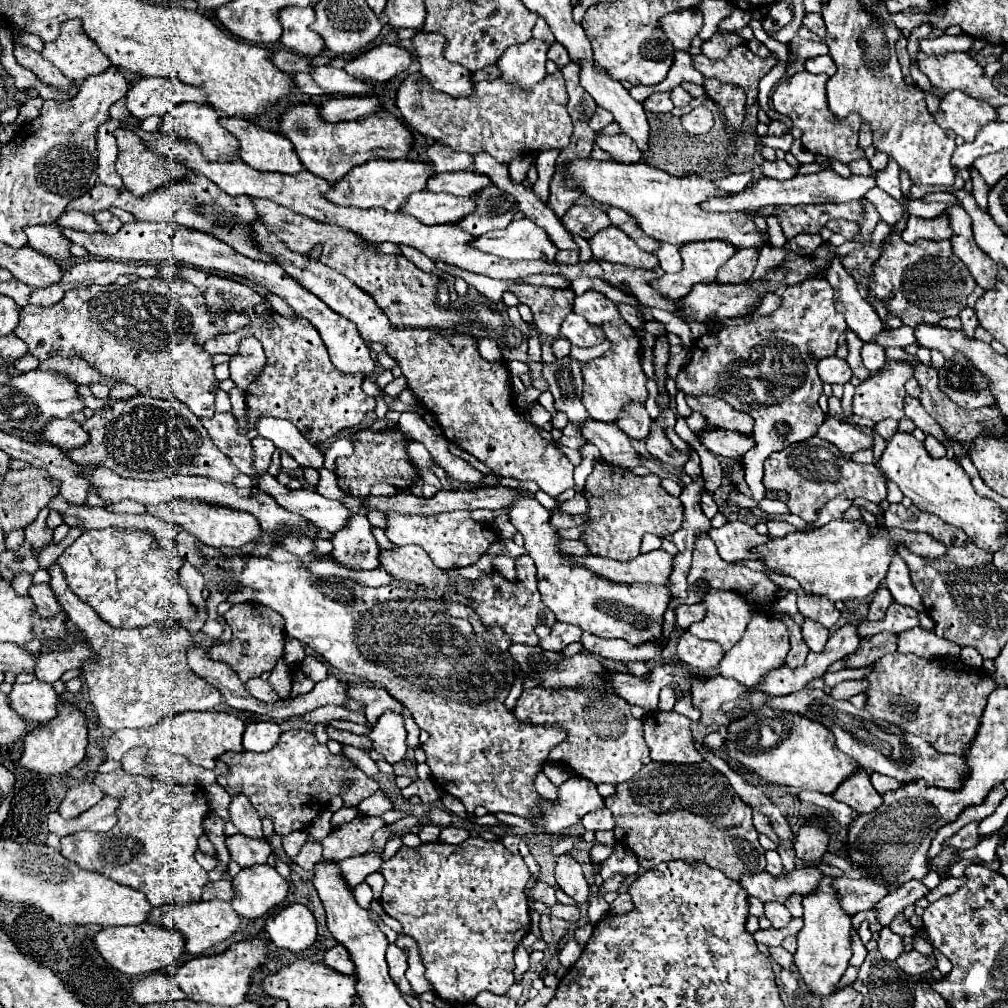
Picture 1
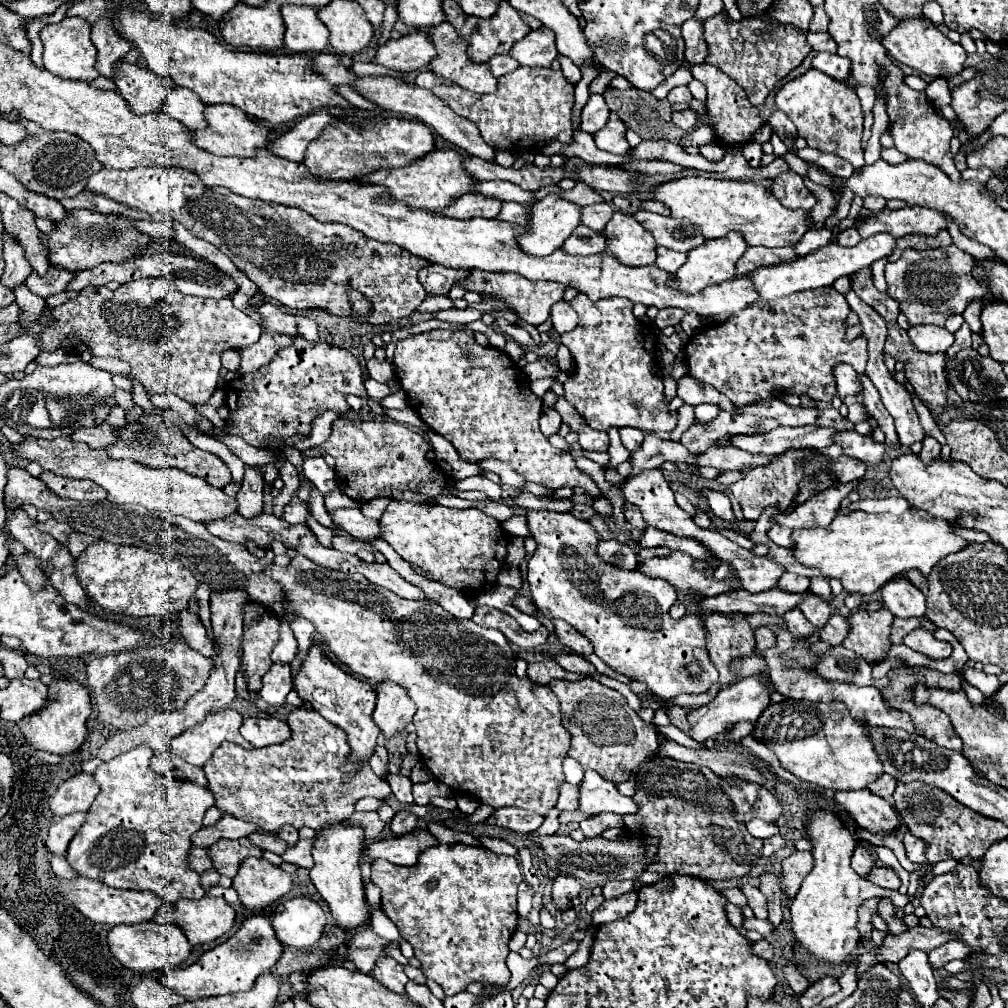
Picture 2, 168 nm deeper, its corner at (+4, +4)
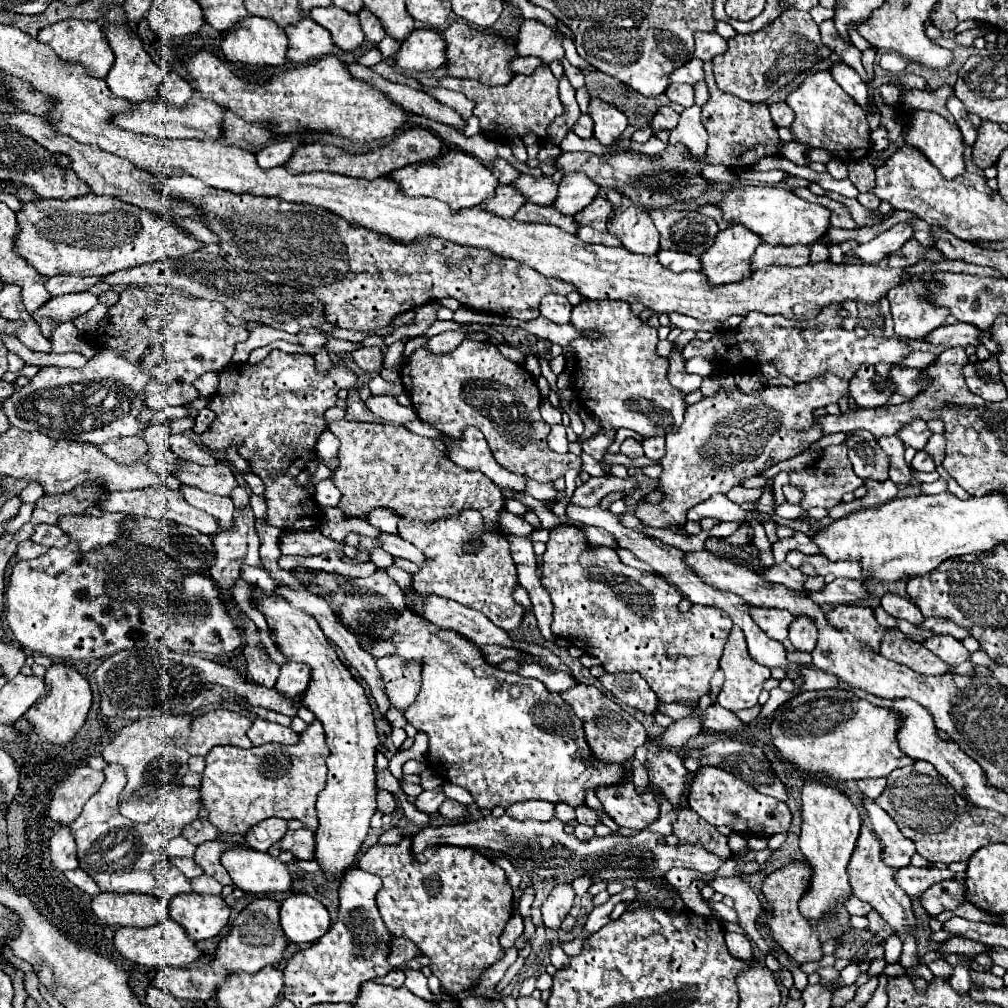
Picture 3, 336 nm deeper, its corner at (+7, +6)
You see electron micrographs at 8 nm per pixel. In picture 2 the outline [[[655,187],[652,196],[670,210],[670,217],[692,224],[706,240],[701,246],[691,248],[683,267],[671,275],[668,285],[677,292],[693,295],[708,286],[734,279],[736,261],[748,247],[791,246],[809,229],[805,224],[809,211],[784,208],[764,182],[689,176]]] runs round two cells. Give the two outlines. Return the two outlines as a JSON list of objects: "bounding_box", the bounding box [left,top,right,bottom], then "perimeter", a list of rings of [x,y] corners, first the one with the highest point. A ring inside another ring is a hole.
[{"bounding_box":[652,176,810,248],"perimeter":[[[689,176],[662,182],[655,187],[652,196],[670,210],[670,217],[692,224],[705,240],[721,238],[736,231],[743,235],[749,247],[777,248],[798,242],[809,229],[805,224],[810,217],[809,211],[784,208],[764,182]]]},{"bounding_box":[668,231,748,295],"perimeter":[[[732,231],[721,238],[706,240],[701,246],[693,247],[687,252],[687,259],[683,267],[680,267],[679,271],[671,275],[668,285],[673,290],[677,290],[677,292],[693,295],[701,292],[708,286],[734,279],[737,276],[735,272],[736,261],[744,255],[748,247],[745,244],[743,235],[736,231]]]}]

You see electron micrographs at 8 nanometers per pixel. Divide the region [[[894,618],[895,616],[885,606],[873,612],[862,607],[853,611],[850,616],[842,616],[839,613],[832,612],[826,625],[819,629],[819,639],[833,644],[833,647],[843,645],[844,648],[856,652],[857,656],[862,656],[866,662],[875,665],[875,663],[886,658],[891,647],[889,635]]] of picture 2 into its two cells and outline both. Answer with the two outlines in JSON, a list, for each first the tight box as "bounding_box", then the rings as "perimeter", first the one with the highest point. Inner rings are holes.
[{"bounding_box":[842,606,894,664],"perimeter":[[[885,606],[873,612],[864,607],[853,611],[849,616],[852,631],[842,645],[856,652],[857,656],[862,656],[870,664],[883,661],[891,647],[889,635],[894,618]]]},{"bounding_box":[819,612,852,647],"perimeter":[[[832,612],[826,625],[819,629],[819,639],[833,644],[833,647],[839,646],[842,645],[850,631],[852,631],[852,626],[849,623],[849,616]]]}]

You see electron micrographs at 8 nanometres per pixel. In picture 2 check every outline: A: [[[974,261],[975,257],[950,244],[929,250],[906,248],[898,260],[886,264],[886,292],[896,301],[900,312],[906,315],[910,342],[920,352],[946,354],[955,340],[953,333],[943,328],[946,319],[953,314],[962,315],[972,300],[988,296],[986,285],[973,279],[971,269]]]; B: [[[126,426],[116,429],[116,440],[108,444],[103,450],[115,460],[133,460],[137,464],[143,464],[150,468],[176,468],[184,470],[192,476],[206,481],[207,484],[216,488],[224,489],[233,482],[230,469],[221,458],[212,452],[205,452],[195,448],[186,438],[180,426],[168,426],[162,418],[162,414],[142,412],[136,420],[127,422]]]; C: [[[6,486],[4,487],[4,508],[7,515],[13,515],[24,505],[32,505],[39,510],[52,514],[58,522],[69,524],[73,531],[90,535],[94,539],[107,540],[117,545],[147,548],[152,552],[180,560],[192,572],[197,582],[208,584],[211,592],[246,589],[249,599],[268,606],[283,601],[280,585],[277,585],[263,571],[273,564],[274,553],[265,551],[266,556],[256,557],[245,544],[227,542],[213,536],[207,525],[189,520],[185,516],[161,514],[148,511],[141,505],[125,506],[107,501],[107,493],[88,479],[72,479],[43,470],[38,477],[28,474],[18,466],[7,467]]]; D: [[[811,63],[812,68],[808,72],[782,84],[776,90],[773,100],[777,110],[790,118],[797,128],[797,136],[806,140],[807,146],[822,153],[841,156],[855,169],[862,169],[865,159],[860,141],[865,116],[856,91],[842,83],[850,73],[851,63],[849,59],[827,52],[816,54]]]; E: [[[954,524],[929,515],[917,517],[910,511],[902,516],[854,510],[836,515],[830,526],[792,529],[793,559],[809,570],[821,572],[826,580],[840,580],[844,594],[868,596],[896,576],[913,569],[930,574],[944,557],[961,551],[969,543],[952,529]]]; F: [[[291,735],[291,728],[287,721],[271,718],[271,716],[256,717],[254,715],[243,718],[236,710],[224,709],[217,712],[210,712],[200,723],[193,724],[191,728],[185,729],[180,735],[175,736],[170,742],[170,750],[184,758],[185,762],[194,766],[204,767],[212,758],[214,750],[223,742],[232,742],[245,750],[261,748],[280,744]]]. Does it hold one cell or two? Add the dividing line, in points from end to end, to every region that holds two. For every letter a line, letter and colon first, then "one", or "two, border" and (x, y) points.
A: two, border (910, 326), (932, 324), (942, 327)
B: one
C: two, border (36, 477), (49, 489), (62, 497), (78, 500), (106, 501)
D: two, border (812, 68), (819, 69), (841, 82)
E: one
F: two, border (244, 718), (239, 732), (253, 746)

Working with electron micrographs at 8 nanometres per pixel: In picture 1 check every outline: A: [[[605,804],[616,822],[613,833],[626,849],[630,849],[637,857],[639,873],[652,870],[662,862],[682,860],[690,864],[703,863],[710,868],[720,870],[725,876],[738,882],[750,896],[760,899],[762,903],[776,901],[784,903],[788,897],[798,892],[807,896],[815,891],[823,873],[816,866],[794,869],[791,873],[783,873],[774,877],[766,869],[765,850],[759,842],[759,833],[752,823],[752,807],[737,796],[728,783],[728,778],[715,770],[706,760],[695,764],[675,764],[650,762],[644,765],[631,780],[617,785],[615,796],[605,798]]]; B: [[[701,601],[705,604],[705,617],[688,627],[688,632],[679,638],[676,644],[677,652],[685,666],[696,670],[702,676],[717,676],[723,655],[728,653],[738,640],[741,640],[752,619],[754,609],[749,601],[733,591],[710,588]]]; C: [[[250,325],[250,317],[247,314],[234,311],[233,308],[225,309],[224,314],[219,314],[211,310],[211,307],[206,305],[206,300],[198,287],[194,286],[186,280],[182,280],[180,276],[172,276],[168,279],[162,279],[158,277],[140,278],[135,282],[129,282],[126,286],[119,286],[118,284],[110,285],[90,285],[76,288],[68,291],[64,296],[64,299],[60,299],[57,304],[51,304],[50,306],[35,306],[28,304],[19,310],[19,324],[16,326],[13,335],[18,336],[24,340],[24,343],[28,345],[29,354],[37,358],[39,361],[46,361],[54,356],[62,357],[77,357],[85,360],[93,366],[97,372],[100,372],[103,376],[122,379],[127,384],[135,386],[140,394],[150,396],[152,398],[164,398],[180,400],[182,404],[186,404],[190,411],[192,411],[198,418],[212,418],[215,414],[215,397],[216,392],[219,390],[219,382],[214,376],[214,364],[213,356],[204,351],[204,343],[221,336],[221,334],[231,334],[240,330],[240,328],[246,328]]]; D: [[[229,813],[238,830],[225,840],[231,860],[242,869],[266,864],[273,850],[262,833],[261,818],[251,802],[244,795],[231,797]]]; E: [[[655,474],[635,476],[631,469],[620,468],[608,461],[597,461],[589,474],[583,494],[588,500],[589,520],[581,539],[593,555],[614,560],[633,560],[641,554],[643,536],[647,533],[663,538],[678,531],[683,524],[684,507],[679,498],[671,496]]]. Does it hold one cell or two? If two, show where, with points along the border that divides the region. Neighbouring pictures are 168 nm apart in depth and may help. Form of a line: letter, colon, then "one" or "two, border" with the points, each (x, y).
A: two, border (764, 871), (743, 875), (740, 878), (740, 882)
B: two, border (687, 632), (702, 639), (715, 641), (723, 654)
C: one
D: two, border (238, 833), (258, 839), (265, 839)
E: one

